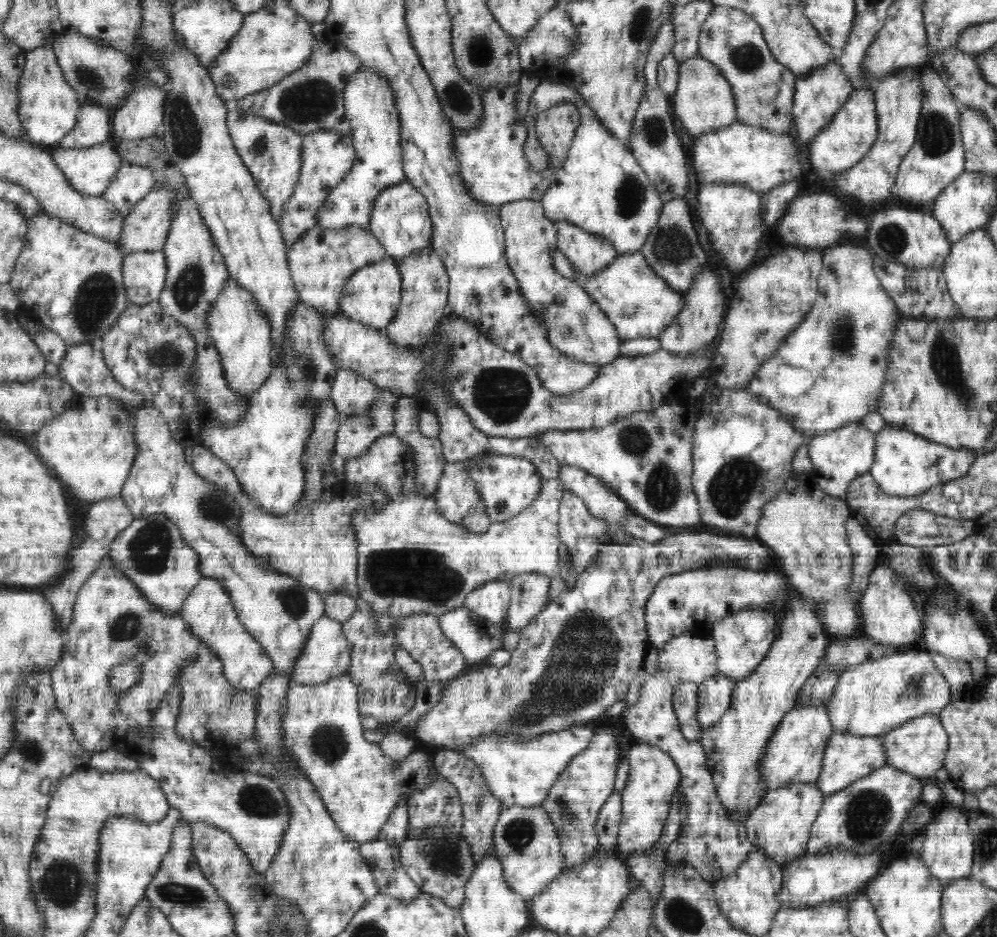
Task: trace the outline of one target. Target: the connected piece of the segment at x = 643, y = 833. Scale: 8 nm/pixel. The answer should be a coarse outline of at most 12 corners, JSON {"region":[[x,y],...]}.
{"region":[[629,742],[617,850],[659,842],[681,776],[668,753]]}

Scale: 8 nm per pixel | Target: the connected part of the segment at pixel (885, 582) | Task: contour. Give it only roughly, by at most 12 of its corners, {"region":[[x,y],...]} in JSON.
{"region":[[886,564],[857,604],[861,634],[901,648],[923,636],[924,612]]}

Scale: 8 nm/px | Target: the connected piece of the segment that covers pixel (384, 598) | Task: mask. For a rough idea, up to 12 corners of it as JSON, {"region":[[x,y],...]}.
{"region":[[387,435],[342,462],[358,597],[374,615],[440,616],[515,575],[559,575],[564,488],[472,533],[416,489]]}

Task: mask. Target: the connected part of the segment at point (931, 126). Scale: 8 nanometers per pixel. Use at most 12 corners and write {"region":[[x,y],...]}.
{"region":[[924,68],[896,194],[932,202],[964,172],[960,104]]}

